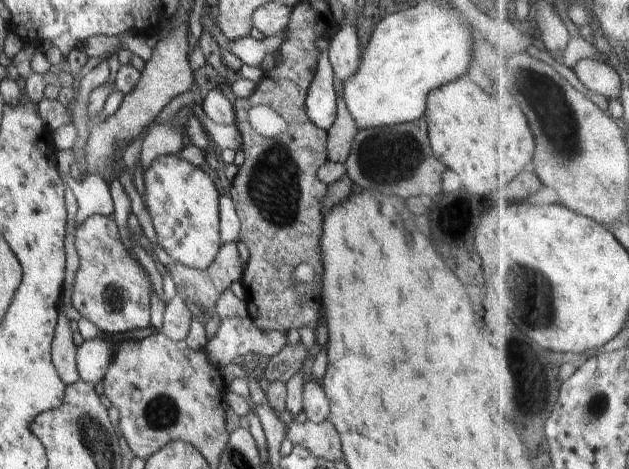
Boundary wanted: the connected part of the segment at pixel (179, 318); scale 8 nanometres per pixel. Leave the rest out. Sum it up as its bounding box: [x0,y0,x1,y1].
[159,296,191,341]

